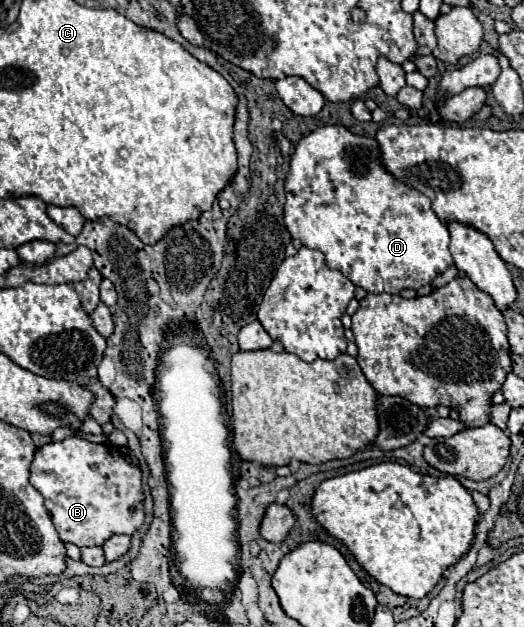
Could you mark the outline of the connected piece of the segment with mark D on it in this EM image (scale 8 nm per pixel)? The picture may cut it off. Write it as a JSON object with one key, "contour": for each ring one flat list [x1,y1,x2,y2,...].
{"contour":[[324,126,324,128,318,128,314,132,310,132,308,136,304,136,298,144,296,144,296,150,292,154,292,160,290,160,290,172,288,172,288,178,286,178,286,206,284,206,284,220,286,220,286,226,290,230,290,236,292,238,298,238,302,242,302,246,308,246,312,250,320,250,326,258,326,264,330,268,336,268,340,270,354,286,362,286,366,292,374,292,374,294,380,294,380,292,388,292,388,294,400,294,402,290,418,290,426,284,430,284,438,274,446,272,448,266,452,266,452,256,450,256,450,250,448,250,448,244,450,244,450,234,448,234,448,228,446,224,442,224,438,220,438,216,434,214,432,206,430,206,430,200,414,190,414,188,408,188,406,184,398,182,392,174,388,174,384,170,384,166,380,164,380,150,378,150,378,144,374,138,366,138,366,136,356,136,352,132,348,132,344,126]]}

